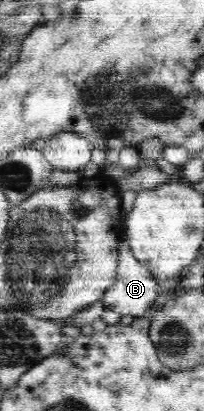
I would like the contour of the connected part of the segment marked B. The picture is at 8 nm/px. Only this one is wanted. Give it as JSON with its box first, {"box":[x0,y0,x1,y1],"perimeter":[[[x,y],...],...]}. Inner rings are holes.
{"box":[103,240,160,318],"perimeter":[[[120,240],[117,245],[118,260],[116,260],[116,274],[110,288],[105,290],[103,304],[116,309],[121,315],[130,315],[134,318],[139,317],[148,308],[151,308],[152,304],[156,302],[156,298],[160,296],[159,280],[150,272],[150,268],[146,264],[137,259],[128,240]]]}

